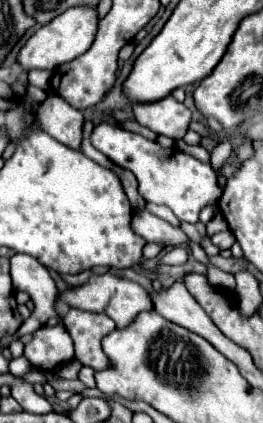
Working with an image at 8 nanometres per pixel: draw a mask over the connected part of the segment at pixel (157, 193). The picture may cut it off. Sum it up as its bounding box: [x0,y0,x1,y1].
[90,122,222,224]

